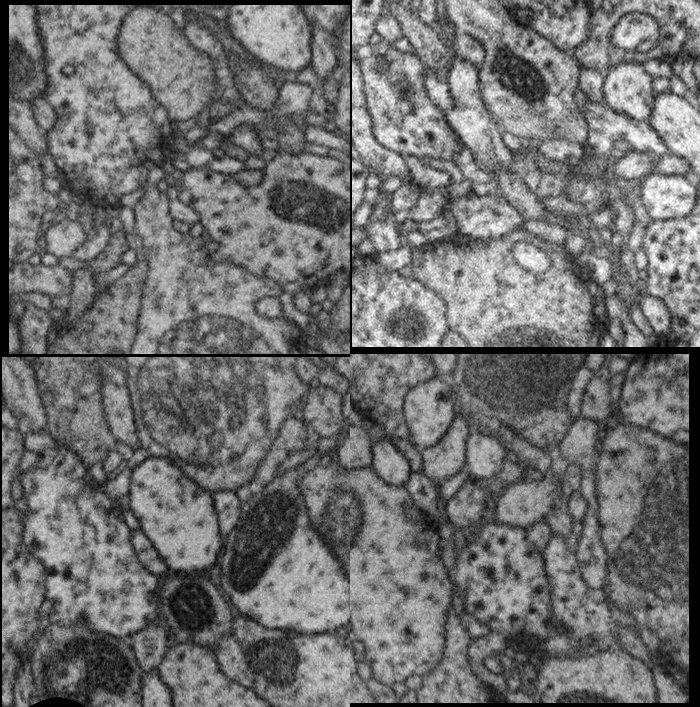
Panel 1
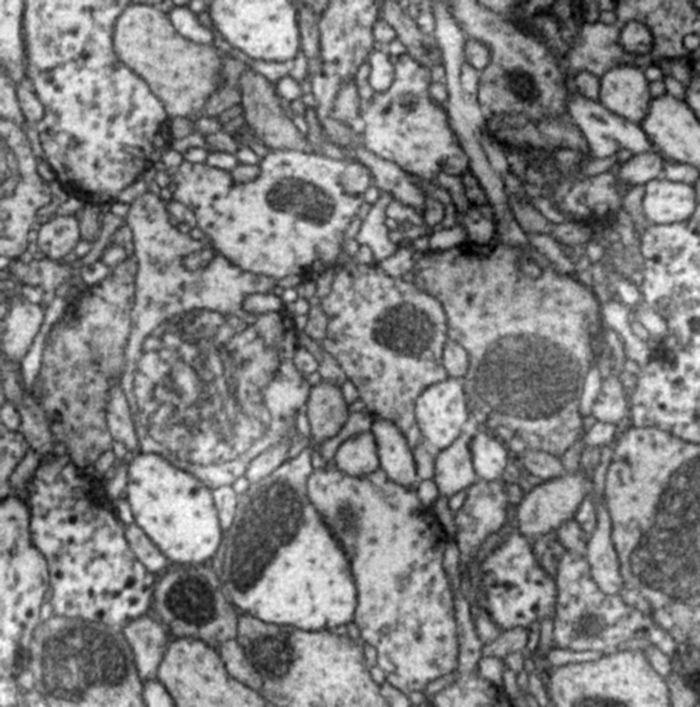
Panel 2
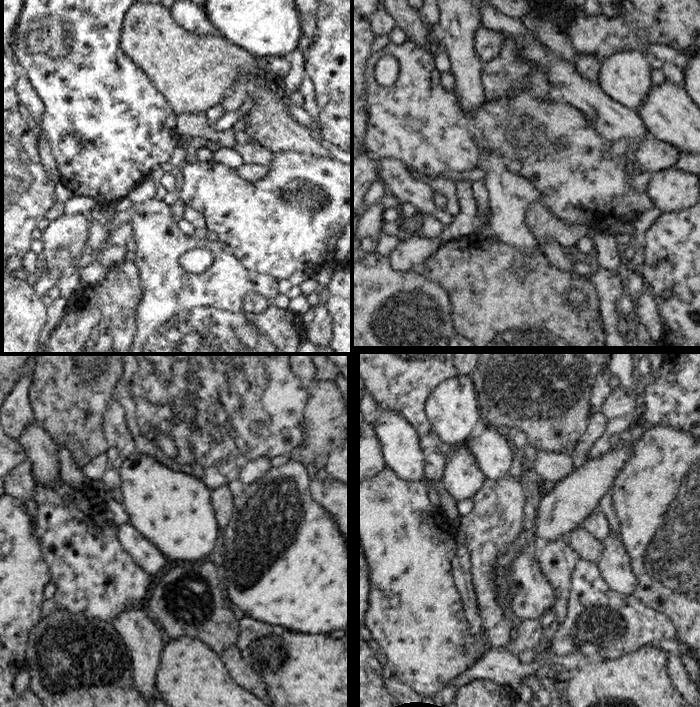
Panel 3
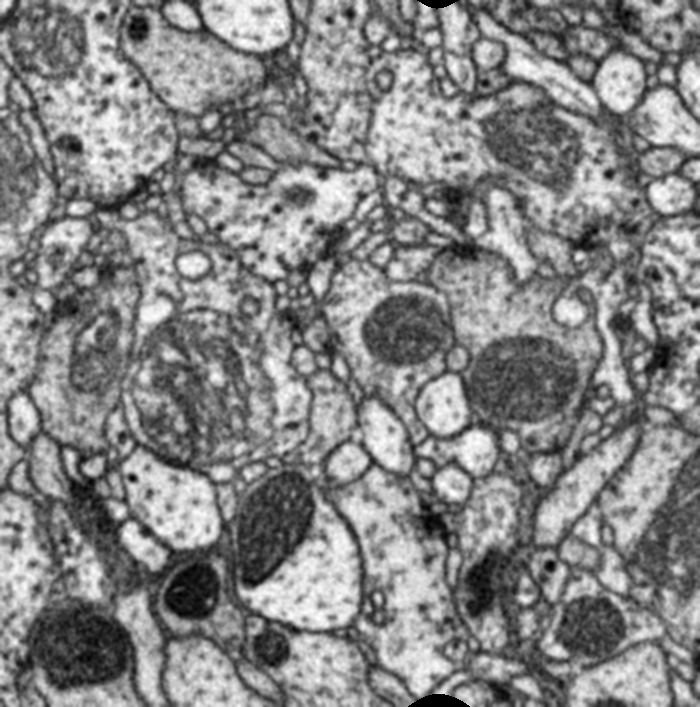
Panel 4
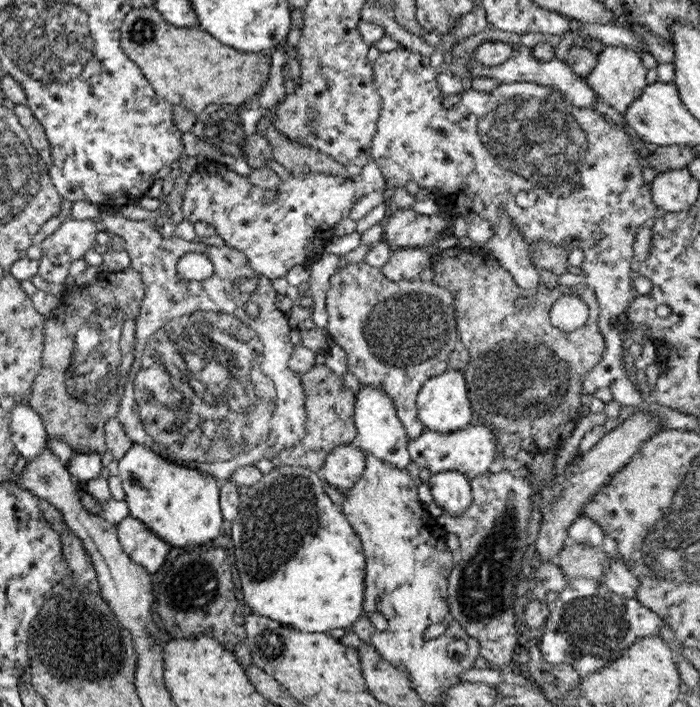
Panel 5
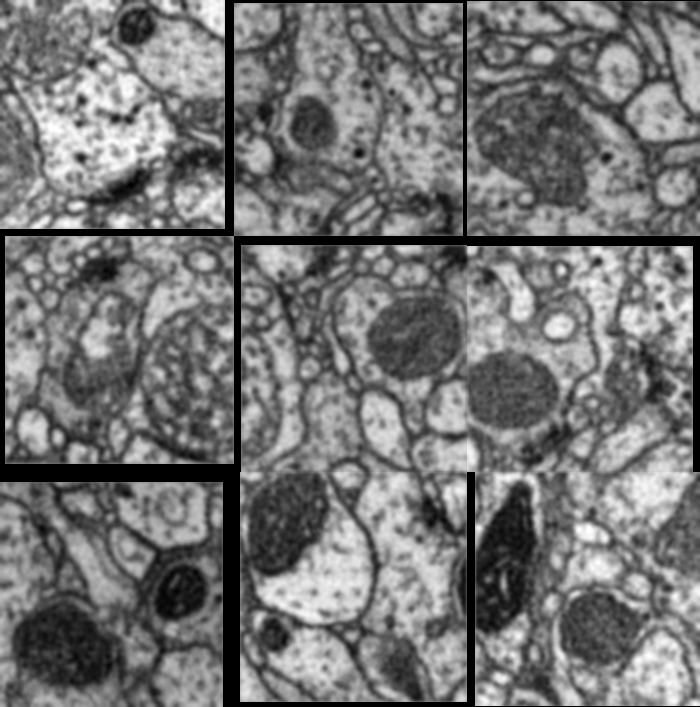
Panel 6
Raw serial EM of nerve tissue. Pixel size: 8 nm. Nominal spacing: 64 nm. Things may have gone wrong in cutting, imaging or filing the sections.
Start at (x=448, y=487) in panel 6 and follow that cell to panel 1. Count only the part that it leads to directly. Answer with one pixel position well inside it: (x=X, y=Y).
(x=443, y=461)

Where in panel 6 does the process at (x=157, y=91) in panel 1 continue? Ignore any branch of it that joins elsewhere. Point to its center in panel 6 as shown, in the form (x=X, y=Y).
(x=172, y=56)

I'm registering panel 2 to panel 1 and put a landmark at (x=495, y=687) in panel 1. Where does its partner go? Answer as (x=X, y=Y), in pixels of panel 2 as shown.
(x=506, y=692)

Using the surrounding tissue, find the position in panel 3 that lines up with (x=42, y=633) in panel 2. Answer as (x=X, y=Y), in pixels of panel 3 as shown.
(x=38, y=635)

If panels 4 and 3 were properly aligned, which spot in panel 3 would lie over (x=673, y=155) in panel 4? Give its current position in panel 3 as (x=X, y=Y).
(x=677, y=147)

